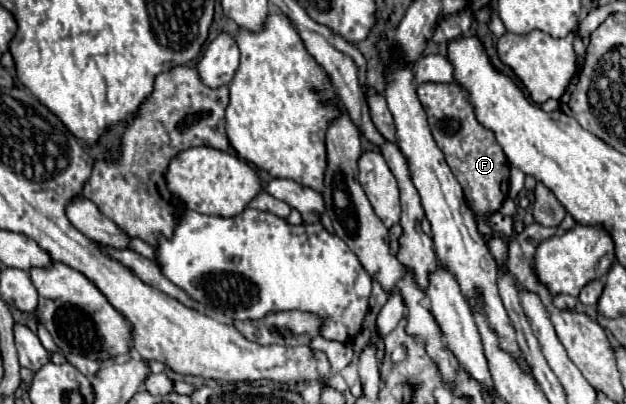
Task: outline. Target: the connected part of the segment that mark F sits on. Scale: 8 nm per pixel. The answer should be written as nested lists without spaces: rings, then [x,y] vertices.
[[[425,82],[417,88],[417,94],[427,110],[431,134],[437,146],[443,150],[445,160],[451,172],[455,174],[457,182],[463,186],[465,200],[477,218],[481,234],[493,232],[485,222],[485,218],[501,208],[509,192],[509,162],[501,146],[495,142],[495,136],[491,134],[491,130],[479,126],[465,90],[459,88],[457,84]]]

